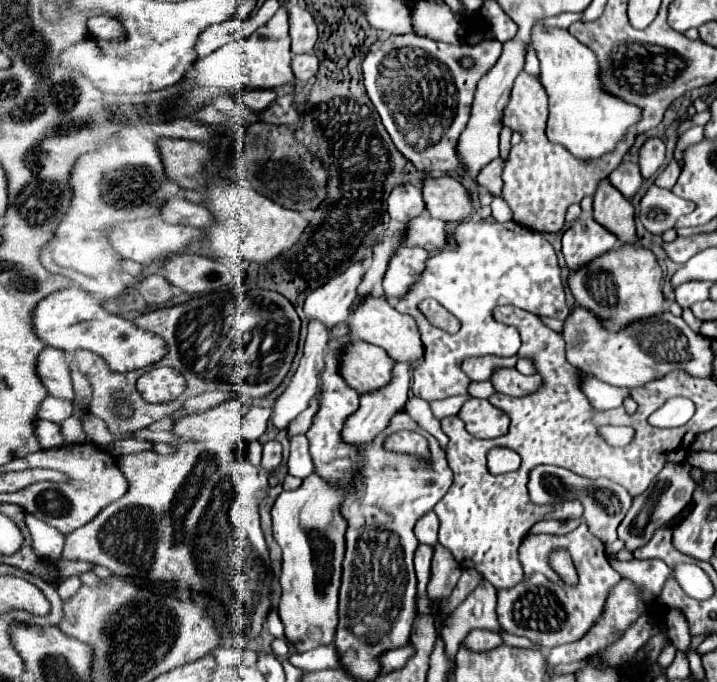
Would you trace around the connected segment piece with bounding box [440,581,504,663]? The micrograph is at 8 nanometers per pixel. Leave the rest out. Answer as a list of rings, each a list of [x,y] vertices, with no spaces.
[[[482,581],[464,599],[464,603],[444,619],[440,635],[444,641],[446,657],[452,663],[456,659],[460,643],[474,627],[486,627],[494,633],[504,633],[504,629],[500,629],[500,623],[496,621],[494,609],[496,609],[496,589],[488,581]]]

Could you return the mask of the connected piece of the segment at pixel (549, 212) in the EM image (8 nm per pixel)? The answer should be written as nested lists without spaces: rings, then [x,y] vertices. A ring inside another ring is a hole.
[[[520,73],[508,107],[504,109],[502,123],[522,133],[522,141],[510,149],[504,165],[502,180],[502,197],[508,203],[514,221],[522,227],[534,229],[538,233],[558,233],[564,227],[566,209],[572,203],[580,203],[582,197],[594,195],[598,183],[606,179],[622,161],[624,153],[630,149],[622,145],[612,155],[606,155],[598,161],[578,161],[560,145],[552,145],[546,139],[546,119],[548,119],[548,95],[540,83],[540,79]]]

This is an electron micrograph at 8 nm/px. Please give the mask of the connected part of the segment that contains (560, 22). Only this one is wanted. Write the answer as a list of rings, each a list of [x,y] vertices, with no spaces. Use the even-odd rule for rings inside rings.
[[[562,13],[558,17],[550,17],[550,21],[546,21],[546,27],[568,29],[574,21],[578,21],[578,17],[582,17],[582,13]]]

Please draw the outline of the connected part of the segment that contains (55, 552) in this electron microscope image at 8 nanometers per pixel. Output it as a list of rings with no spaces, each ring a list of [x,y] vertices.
[[[26,515],[26,525],[32,533],[34,551],[44,559],[60,559],[66,537],[58,533],[54,527],[50,527],[48,523],[38,521],[36,517],[30,517],[30,515]]]

